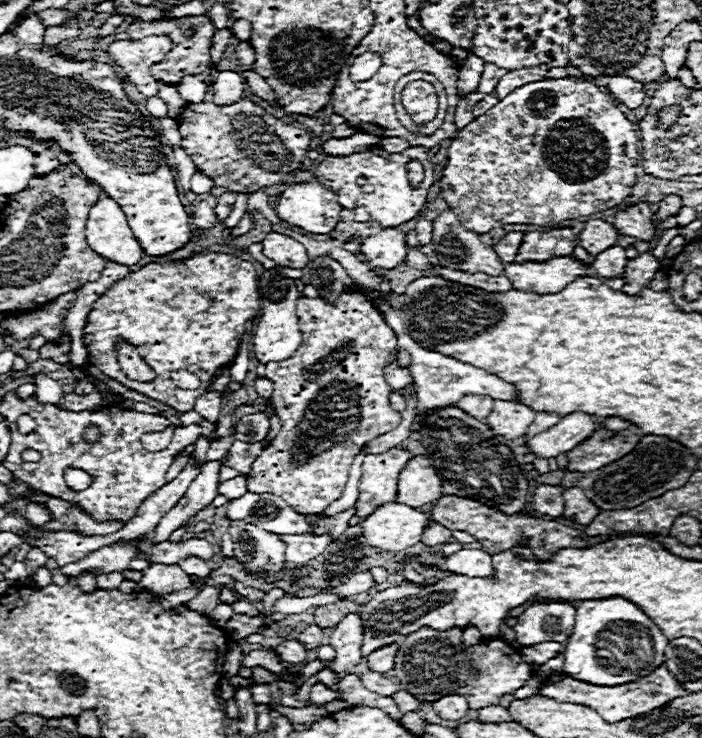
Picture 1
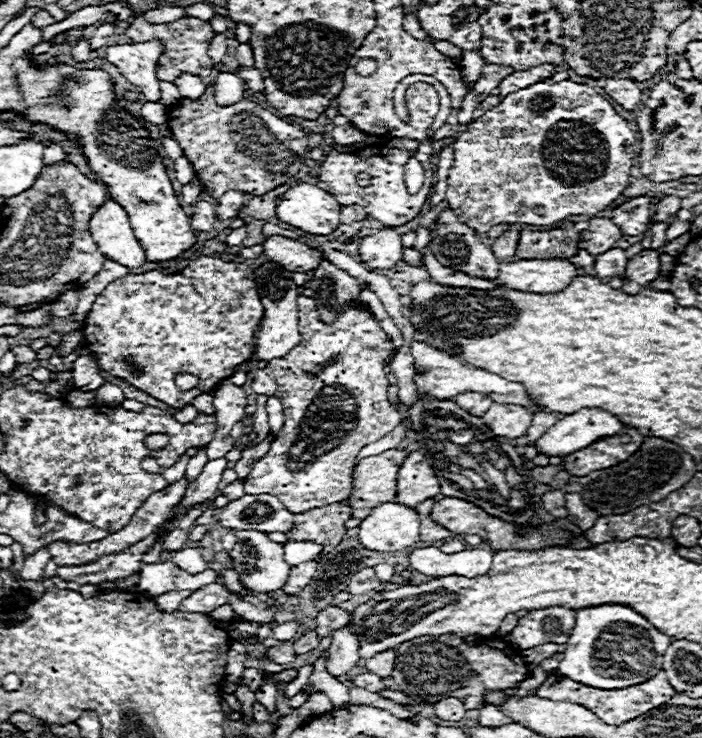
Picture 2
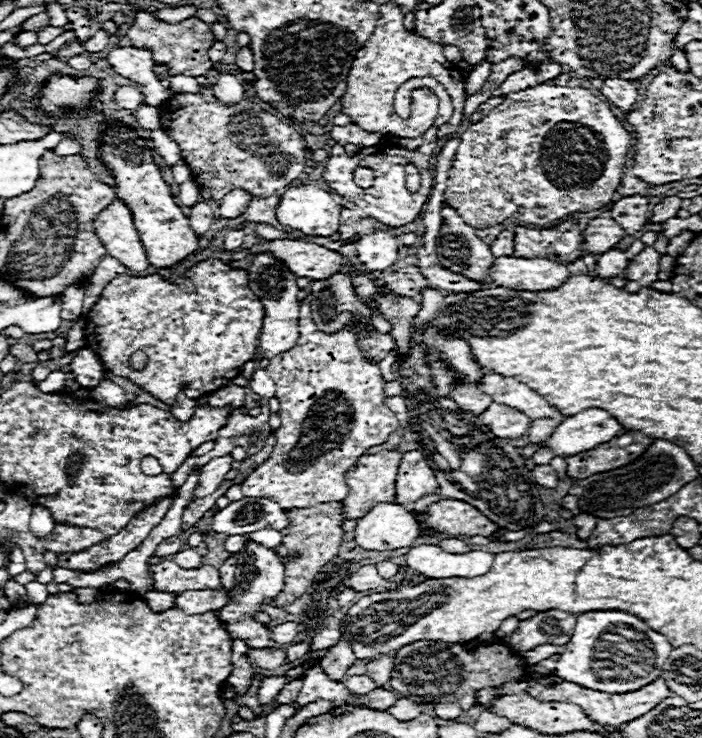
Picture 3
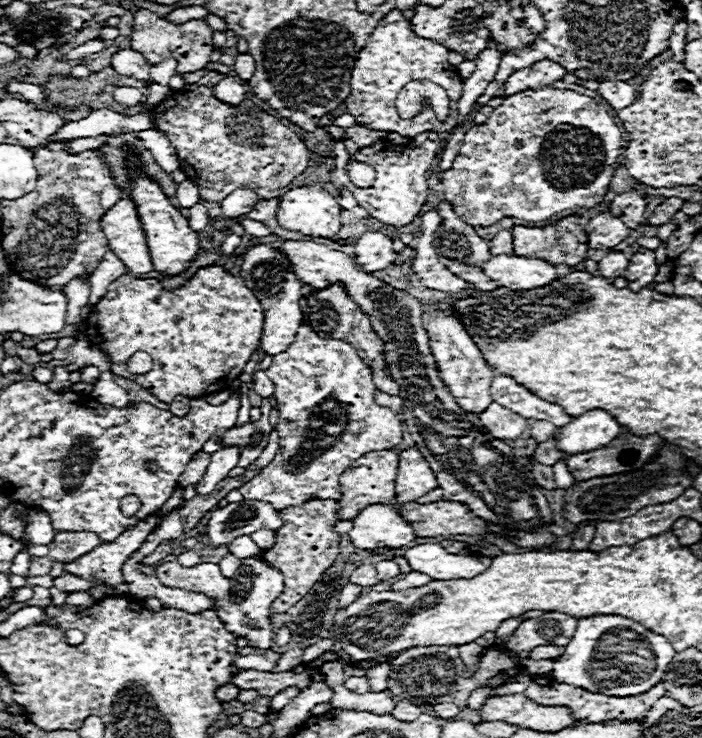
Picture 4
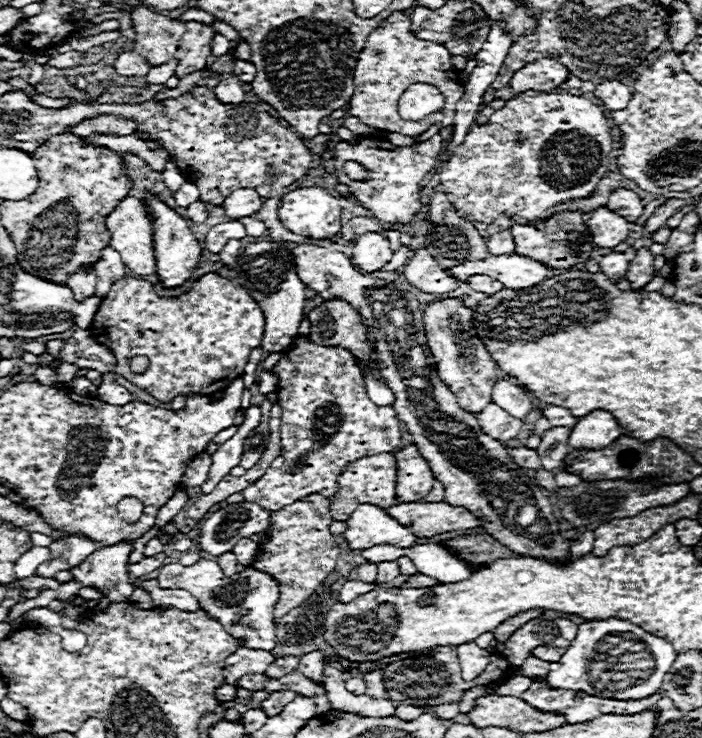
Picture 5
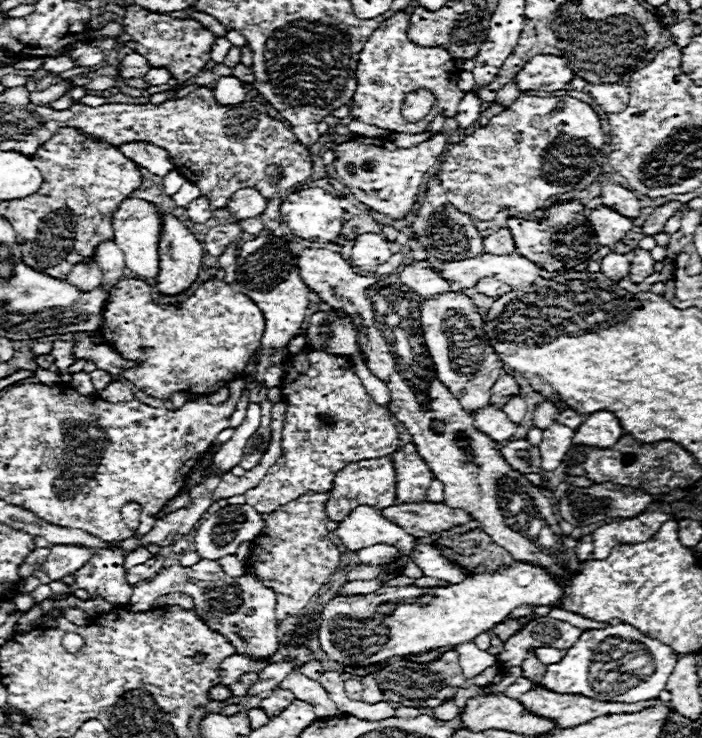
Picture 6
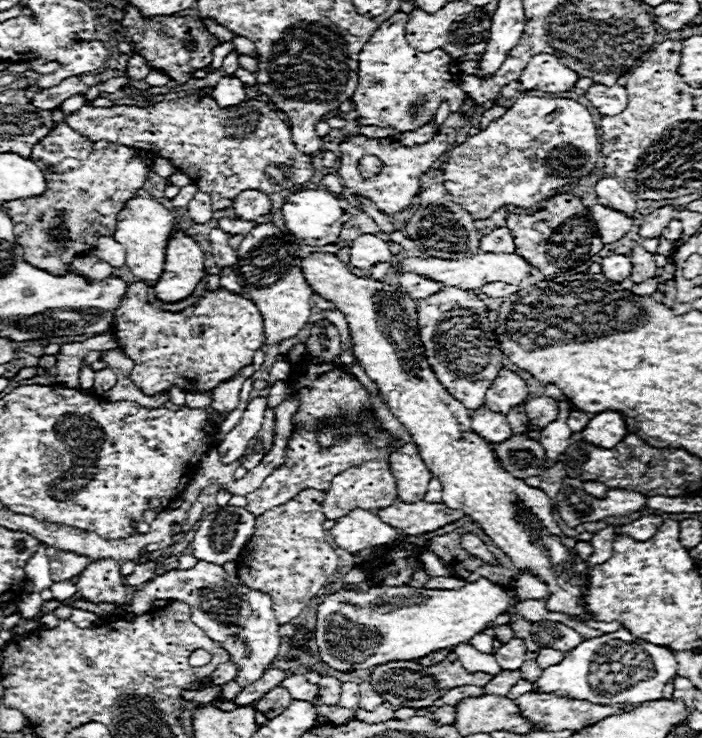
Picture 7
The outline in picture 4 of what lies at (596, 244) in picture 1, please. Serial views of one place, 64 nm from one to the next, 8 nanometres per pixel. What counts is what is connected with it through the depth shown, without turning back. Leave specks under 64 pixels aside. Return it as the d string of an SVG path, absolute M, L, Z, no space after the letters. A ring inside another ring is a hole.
M600 212L586 224L588 246L594 250L610 250L628 238L630 228L610 212Z

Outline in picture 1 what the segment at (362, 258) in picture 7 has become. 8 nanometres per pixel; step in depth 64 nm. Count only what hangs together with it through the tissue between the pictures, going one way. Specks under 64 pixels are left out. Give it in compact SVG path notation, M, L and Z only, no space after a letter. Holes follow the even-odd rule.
M384 228L376 236L364 238L364 242L360 244L360 252L372 268L396 268L404 262L408 252L406 234L398 228Z

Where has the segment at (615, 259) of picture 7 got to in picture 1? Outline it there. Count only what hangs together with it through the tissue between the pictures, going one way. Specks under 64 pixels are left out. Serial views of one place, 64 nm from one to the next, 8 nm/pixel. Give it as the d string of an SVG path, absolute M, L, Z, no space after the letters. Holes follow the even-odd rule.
M612 246L594 258L592 268L600 278L622 278L626 262L626 250L622 246Z

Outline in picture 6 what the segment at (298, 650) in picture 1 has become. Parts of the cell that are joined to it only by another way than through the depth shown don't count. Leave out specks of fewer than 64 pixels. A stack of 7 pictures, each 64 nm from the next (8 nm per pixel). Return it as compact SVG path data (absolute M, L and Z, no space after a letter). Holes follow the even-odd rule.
M232 654L228 660L224 660L220 664L220 684L228 686L232 682L238 682L238 678L244 672L262 672L264 666L266 666L266 660L254 662L248 656L236 656L236 654Z

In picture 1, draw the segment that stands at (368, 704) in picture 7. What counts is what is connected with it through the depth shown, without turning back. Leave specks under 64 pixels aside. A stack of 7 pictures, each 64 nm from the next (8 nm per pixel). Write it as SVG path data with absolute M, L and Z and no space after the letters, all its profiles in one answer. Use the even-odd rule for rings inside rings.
M390 644L390 646L384 646L384 648L376 650L376 652L372 652L372 654L366 658L370 670L380 672L380 674L392 670L392 668L394 668L394 656L396 656L396 650L398 650L398 644Z

